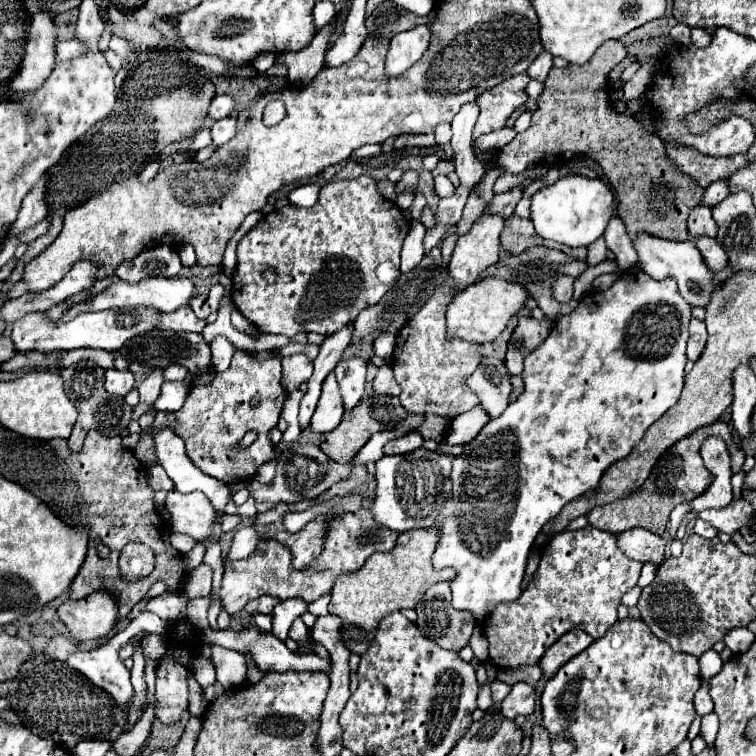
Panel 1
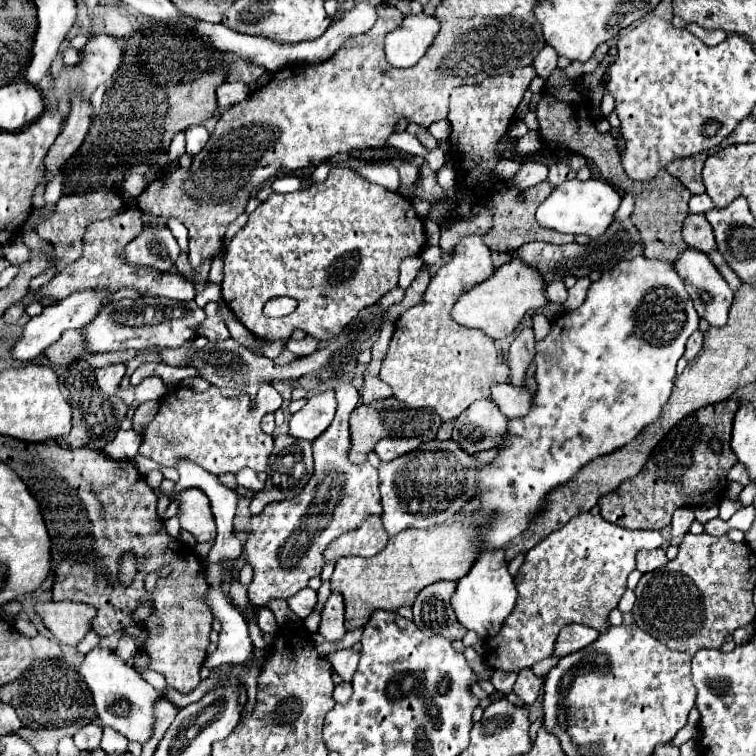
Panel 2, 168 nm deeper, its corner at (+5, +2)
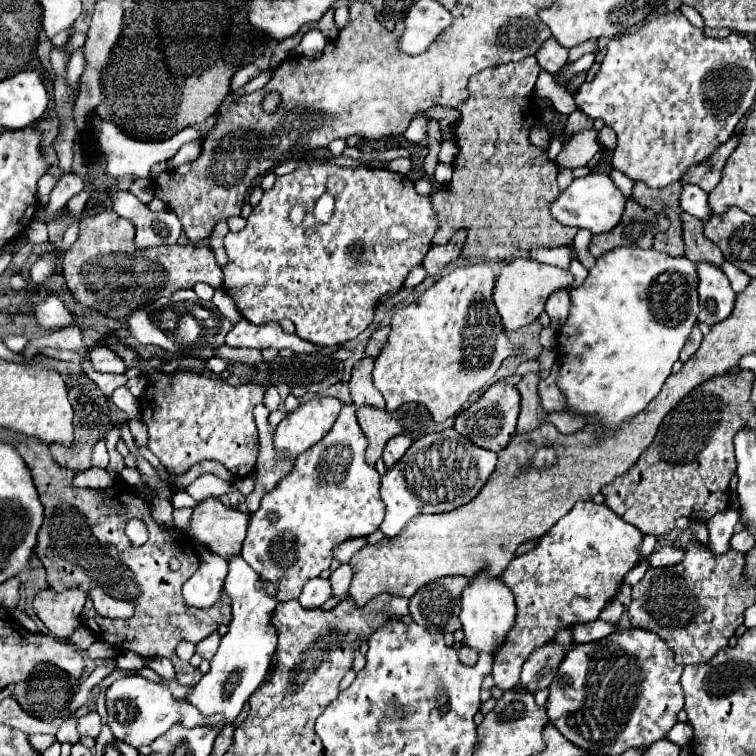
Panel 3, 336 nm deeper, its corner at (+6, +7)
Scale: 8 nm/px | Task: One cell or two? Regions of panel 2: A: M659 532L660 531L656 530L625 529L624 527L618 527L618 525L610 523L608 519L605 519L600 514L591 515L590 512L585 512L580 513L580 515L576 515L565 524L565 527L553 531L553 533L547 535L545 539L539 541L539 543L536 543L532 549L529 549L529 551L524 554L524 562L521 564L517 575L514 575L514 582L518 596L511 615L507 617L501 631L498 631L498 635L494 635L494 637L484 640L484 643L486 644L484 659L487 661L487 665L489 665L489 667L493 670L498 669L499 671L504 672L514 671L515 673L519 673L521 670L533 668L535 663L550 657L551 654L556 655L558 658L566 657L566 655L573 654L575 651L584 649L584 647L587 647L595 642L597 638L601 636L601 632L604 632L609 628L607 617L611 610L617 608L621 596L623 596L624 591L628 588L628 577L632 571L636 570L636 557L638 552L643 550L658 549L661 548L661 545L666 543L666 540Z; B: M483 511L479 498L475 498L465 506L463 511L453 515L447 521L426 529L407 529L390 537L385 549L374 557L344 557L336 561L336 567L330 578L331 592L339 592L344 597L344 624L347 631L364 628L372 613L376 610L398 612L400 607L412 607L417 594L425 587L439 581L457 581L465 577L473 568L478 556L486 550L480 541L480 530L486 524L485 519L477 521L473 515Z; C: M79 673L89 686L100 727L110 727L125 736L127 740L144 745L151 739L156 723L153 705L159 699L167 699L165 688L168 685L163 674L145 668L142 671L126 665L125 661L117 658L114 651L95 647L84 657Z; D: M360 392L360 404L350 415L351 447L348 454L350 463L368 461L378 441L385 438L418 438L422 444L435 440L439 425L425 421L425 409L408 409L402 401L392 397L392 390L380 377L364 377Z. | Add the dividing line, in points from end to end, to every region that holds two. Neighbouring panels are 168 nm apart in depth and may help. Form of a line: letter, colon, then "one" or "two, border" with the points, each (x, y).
A: two, border (600, 632), (584, 624), (570, 623), (558, 633), (554, 643), (554, 653)
B: one
C: two, border (140, 671), (139, 674), (161, 696)
D: two, border (391, 396), (375, 400), (360, 404)

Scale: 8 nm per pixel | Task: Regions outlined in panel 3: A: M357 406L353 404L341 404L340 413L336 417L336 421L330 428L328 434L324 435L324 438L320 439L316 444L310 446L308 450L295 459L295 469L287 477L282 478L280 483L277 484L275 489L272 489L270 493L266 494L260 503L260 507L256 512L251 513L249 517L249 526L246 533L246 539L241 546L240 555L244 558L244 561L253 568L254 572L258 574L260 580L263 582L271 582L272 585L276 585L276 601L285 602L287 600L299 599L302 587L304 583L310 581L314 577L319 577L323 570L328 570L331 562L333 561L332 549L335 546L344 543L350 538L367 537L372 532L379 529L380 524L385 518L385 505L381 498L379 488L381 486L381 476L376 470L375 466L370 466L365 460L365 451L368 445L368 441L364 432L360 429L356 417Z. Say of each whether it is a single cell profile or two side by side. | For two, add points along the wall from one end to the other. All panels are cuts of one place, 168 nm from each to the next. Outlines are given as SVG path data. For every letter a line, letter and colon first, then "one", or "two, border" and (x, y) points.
A: one

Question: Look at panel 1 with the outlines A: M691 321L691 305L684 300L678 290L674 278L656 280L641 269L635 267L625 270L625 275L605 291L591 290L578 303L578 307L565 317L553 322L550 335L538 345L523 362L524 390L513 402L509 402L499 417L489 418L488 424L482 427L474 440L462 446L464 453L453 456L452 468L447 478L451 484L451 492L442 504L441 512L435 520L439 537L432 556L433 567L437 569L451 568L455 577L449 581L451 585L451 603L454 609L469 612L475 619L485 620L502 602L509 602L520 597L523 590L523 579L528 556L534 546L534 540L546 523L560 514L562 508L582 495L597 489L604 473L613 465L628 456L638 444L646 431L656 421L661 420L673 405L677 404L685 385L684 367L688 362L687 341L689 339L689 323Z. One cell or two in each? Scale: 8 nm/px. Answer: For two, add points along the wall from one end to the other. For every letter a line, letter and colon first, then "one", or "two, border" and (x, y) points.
A: one

